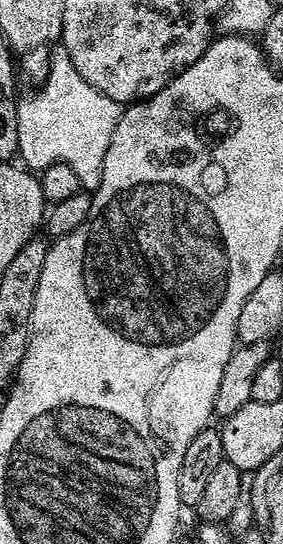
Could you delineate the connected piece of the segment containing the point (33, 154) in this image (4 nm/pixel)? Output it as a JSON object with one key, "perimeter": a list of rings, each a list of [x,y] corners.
{"perimeter":[[[65,51],[52,52],[47,67],[47,78],[36,89],[39,90],[28,101],[20,100],[17,105],[18,160],[32,171],[42,171],[57,163],[65,164],[73,169],[84,190],[94,191],[101,183],[105,151],[109,151],[109,143],[113,139],[113,131],[117,131],[117,123],[121,119],[124,106],[109,99],[109,95],[101,95],[97,87],[85,83],[85,79],[81,79],[81,71],[73,67],[73,59],[69,59]]]}

